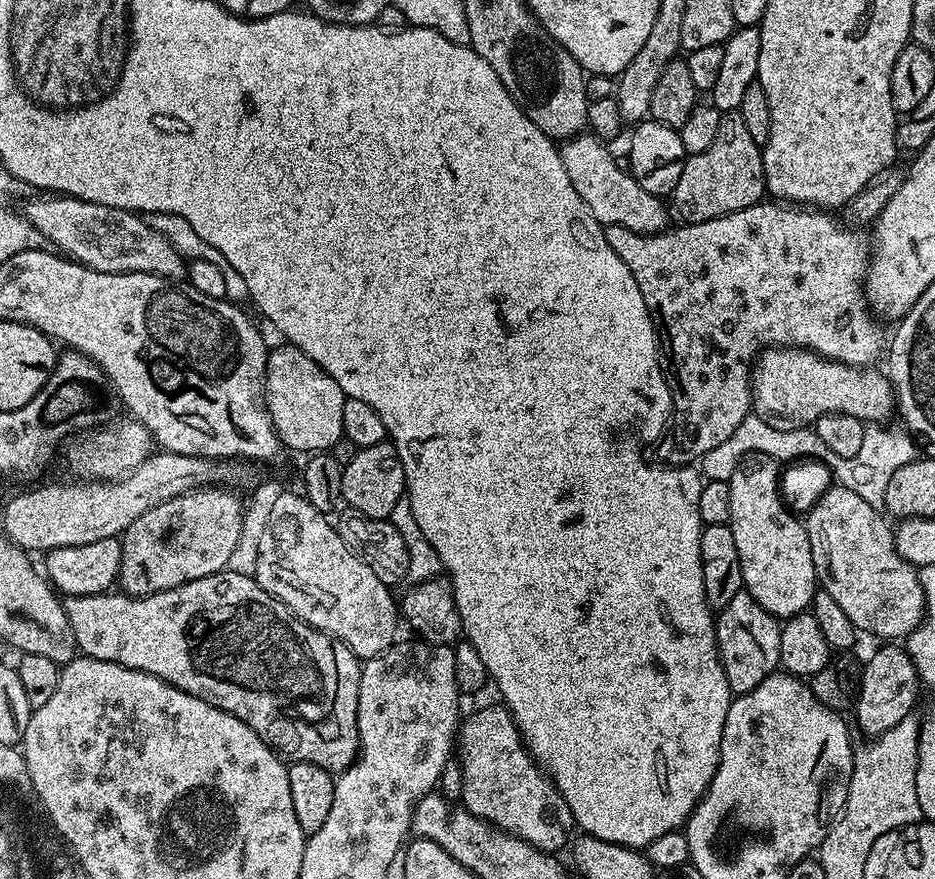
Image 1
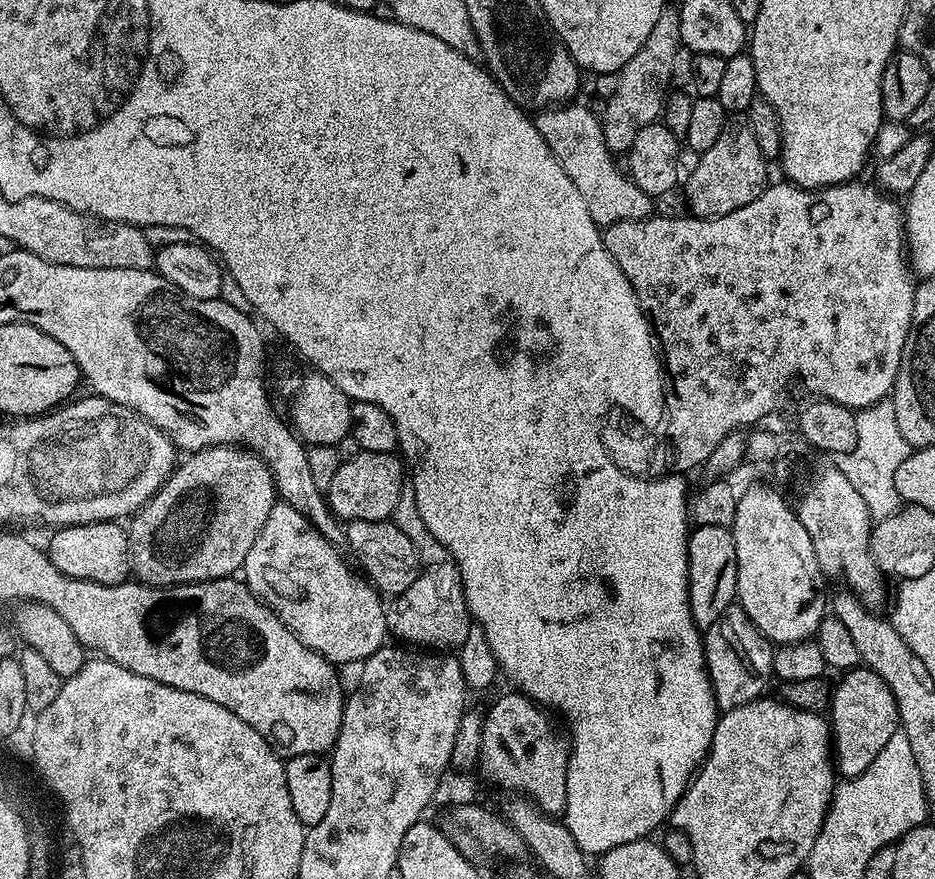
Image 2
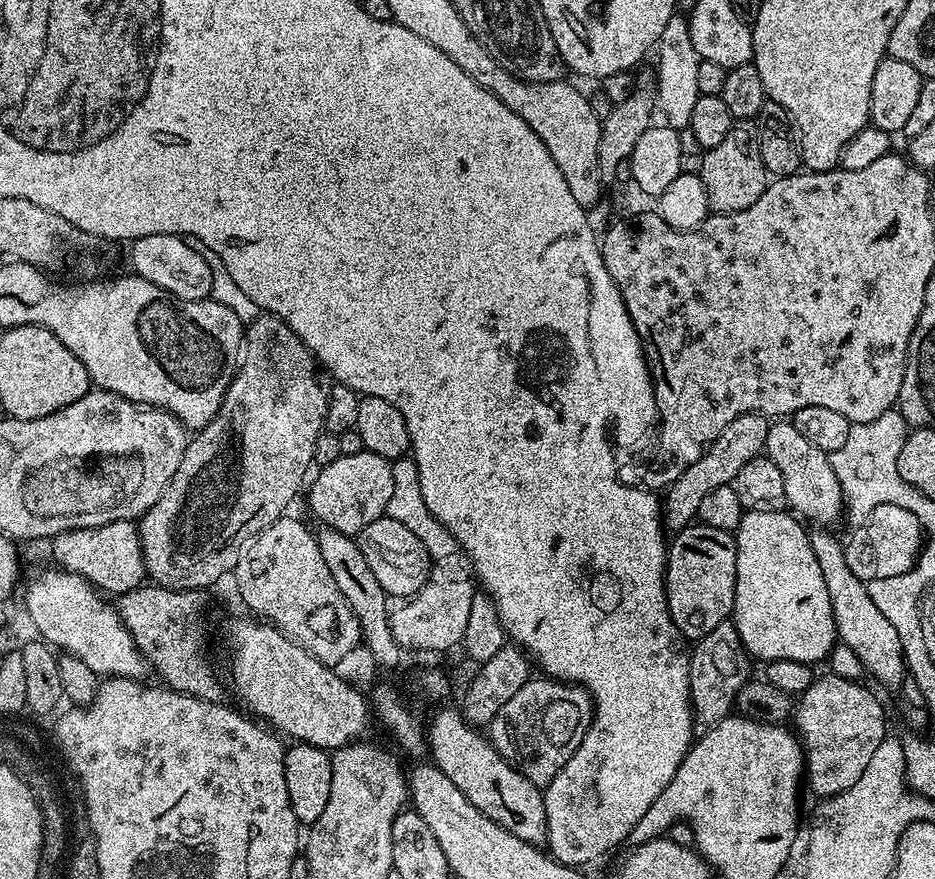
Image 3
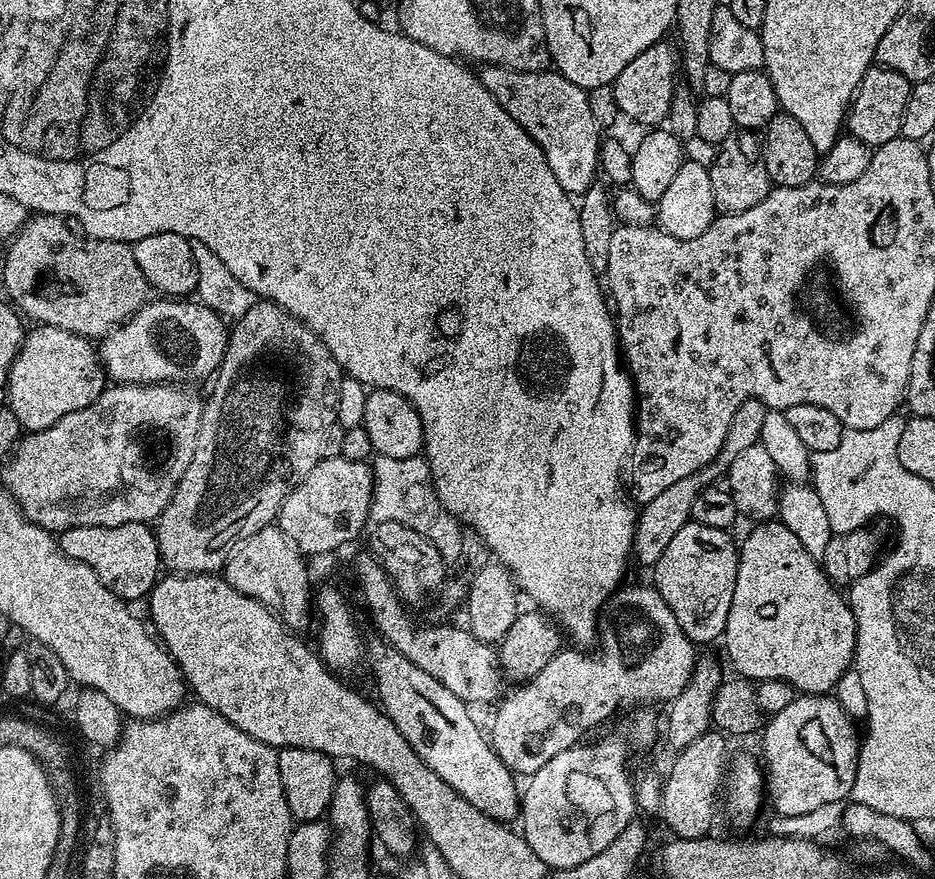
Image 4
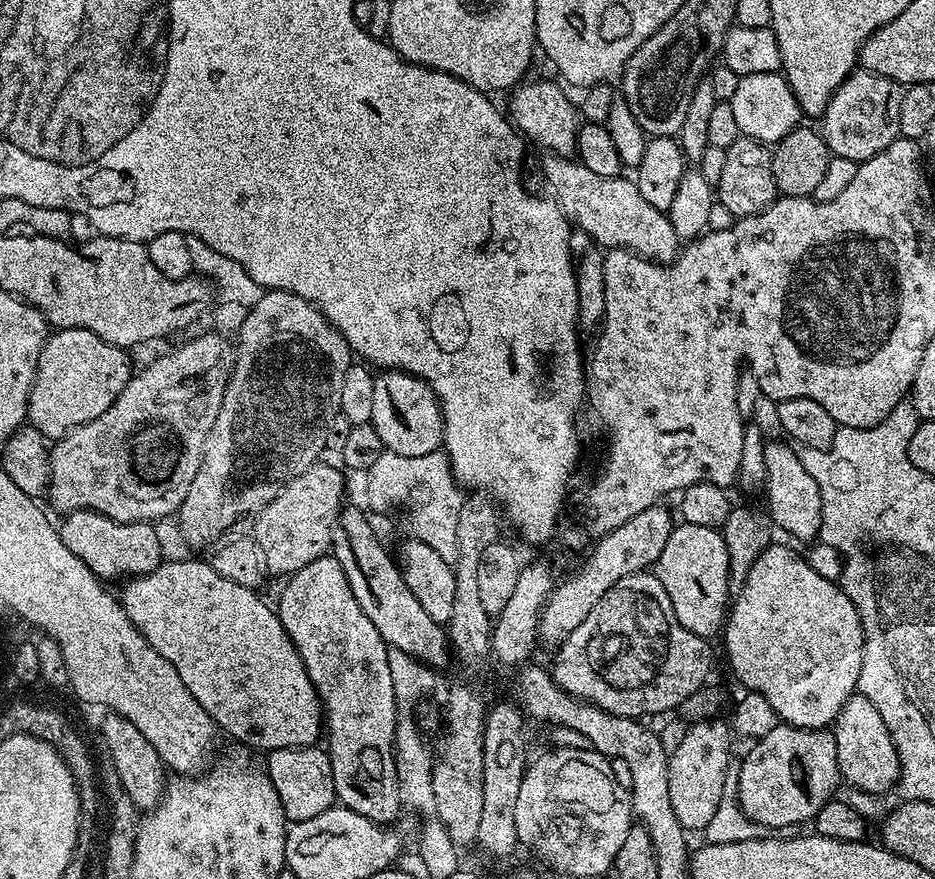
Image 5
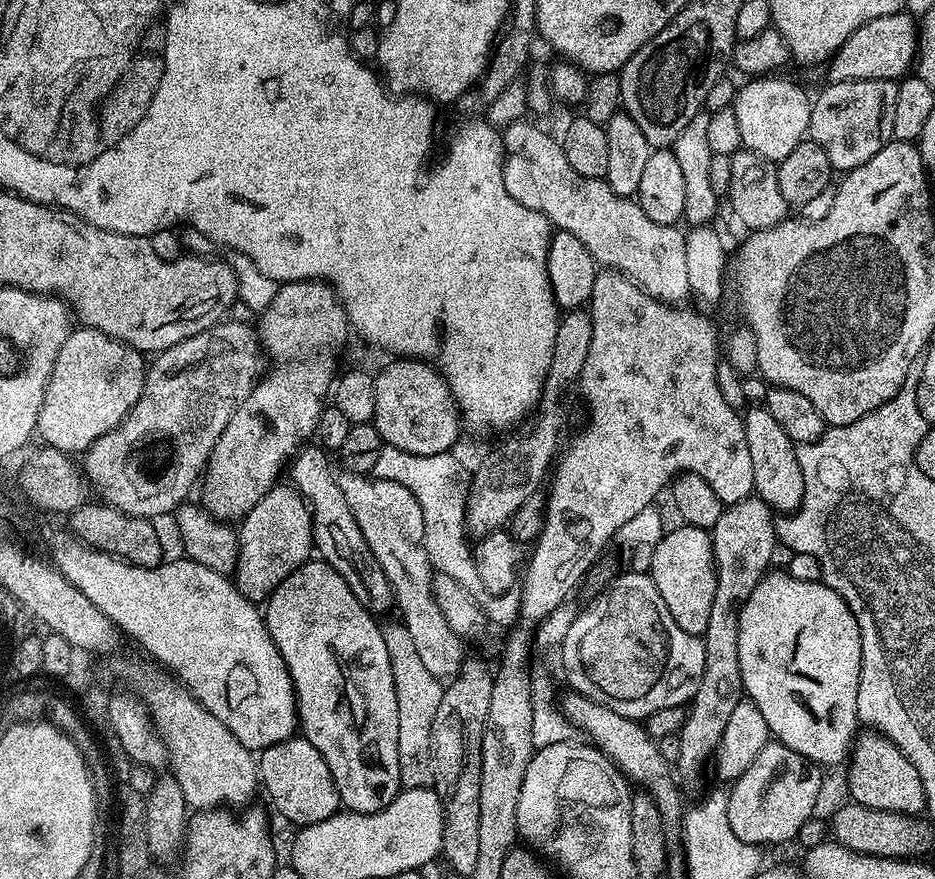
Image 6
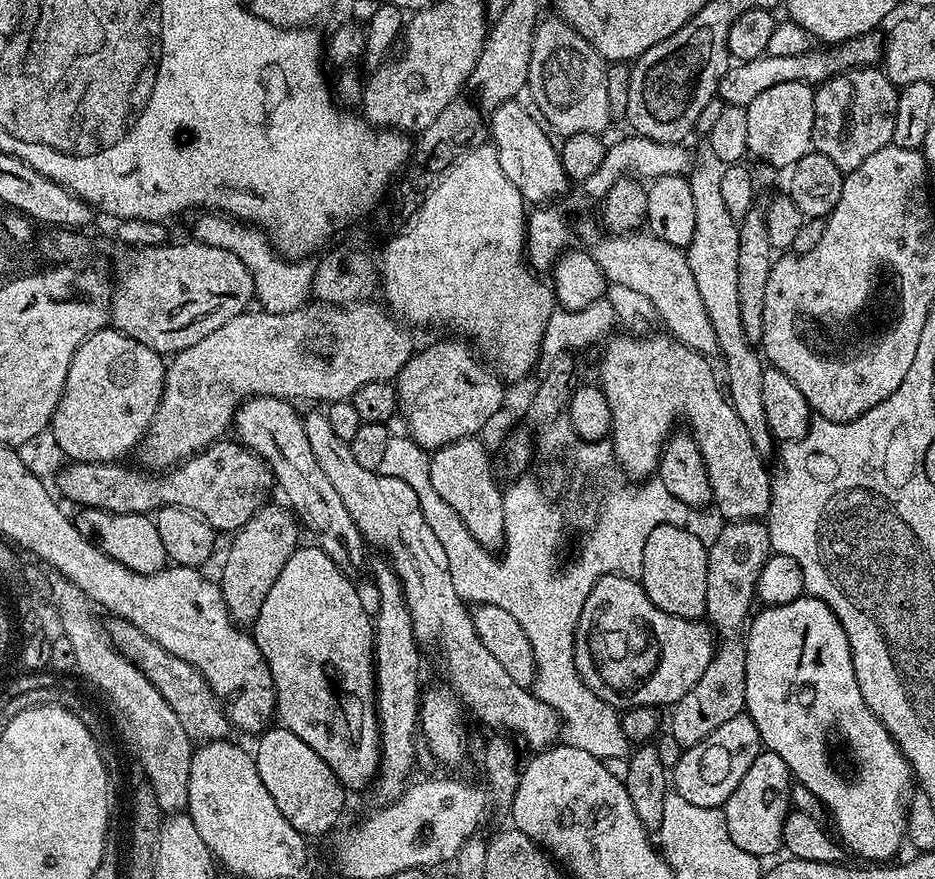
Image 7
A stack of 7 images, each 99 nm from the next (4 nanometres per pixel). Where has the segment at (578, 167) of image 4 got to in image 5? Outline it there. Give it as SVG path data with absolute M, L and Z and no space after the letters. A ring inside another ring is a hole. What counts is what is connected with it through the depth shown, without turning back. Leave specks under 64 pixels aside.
M532 80L521 83L511 93L508 100L507 115L510 117L517 132L523 134L529 141L533 140L545 153L553 156L576 156L576 133L582 123L578 115L577 105L563 92L565 89L559 83L551 84L548 80Z

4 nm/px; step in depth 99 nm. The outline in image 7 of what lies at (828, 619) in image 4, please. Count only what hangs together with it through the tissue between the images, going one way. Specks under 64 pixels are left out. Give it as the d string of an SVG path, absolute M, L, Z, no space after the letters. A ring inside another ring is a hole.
M810 595L799 596L794 602L785 604L769 604L761 607L759 611L751 617L750 623L746 628L746 643L748 653L746 654L746 698L744 699L744 712L752 719L754 726L758 726L760 743L765 749L782 758L786 766L792 772L795 783L806 786L810 794L814 794L823 802L827 815L832 816L836 823L836 832L840 835L840 840L856 856L861 856L864 862L888 862L893 859L892 856L900 848L900 843L905 843L908 830L908 809L910 807L910 797L914 791L914 771L907 757L900 751L896 745L896 739L893 738L882 726L882 722L866 706L866 698L862 698L862 690L858 690L858 678L854 670L852 661L852 651L846 630L842 630L842 622L818 598Z

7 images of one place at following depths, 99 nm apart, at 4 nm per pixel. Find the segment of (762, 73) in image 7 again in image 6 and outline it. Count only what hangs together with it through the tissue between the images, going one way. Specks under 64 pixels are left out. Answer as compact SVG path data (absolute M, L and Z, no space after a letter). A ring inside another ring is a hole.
M901 10L894 14L886 14L882 18L874 18L866 26L858 26L846 42L842 42L840 49L827 61L828 84L837 84L843 80L894 80L909 75L913 71L916 58L916 41L918 39L918 24L915 19L907 16L907 11Z

